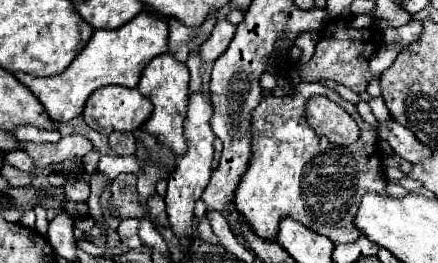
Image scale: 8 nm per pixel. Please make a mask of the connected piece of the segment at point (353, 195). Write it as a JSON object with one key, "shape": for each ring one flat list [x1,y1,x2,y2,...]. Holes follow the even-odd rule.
{"shape":[[301,82,293,96,265,96,253,110,251,124,253,156,247,172,241,176,235,206,251,224,253,232,275,240,279,218,293,216,335,244,357,240,361,232,353,226,353,218,361,202,361,194,367,190,385,194,385,174,381,158,377,156,377,134,373,126,359,116,355,106,319,82],[313,96,327,96,343,107,361,130,359,140,351,146,337,146,325,136,319,136,305,118,307,102]]}

